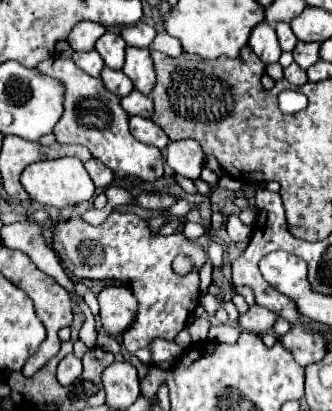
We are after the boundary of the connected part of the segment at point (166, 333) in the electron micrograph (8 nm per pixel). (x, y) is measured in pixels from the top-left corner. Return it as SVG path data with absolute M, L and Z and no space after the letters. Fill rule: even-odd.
M113 212L99 226L89 226L81 218L59 222L53 232L53 242L61 242L61 262L73 276L111 278L111 280L127 282L127 284L129 280L137 280L131 286L138 302L137 318L123 334L123 348L131 356L135 356L139 348L149 346L153 338L173 340L175 334L185 328L189 308L193 312L193 306L199 304L199 270L205 264L207 254L199 246L195 246L191 240L187 240L183 234L153 236L149 224L143 218L135 214ZM179 254L191 258L193 262L191 274L181 276L173 272L171 262ZM149 302L161 302L161 304L157 304L157 308L149 308Z

